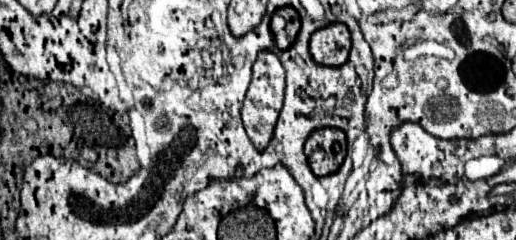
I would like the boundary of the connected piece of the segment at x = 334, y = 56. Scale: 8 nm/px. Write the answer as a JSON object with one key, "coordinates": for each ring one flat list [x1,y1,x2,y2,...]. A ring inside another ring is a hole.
{"coordinates":[[332,22,316,30,310,38,310,52,318,64,342,66,350,52,350,32,346,24]]}

